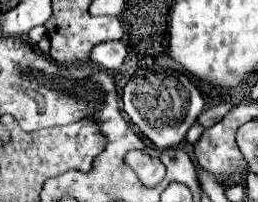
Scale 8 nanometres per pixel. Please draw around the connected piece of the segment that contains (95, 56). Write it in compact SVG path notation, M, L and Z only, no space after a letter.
M106 41L92 49L90 61L92 61L92 65L96 65L100 69L114 71L122 65L126 55L128 55L128 47L122 41Z

